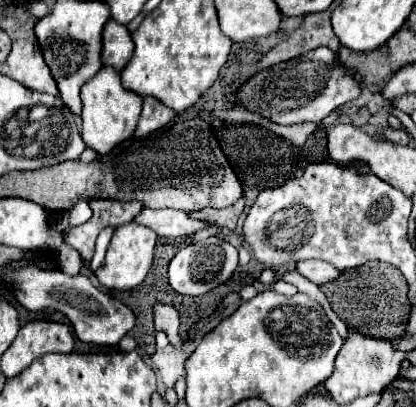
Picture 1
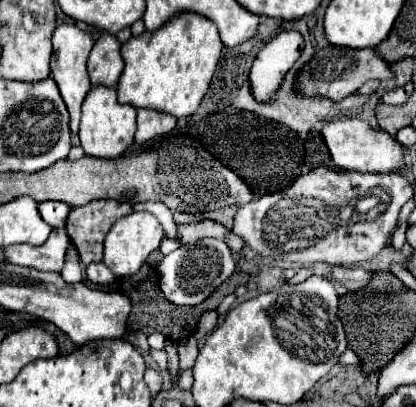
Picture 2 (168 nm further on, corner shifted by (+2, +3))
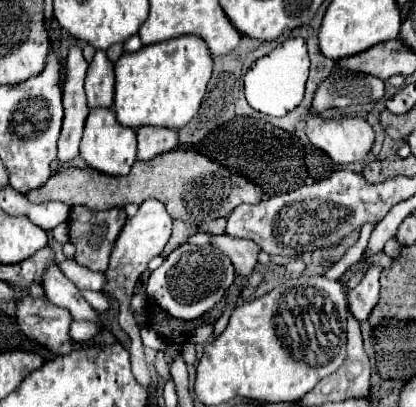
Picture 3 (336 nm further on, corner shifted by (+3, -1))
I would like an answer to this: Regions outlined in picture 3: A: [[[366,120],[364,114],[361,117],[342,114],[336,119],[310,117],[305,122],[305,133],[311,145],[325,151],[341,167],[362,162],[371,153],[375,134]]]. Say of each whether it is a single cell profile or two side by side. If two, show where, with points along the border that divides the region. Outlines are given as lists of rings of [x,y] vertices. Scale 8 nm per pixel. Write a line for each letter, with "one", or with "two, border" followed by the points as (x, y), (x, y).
A: one

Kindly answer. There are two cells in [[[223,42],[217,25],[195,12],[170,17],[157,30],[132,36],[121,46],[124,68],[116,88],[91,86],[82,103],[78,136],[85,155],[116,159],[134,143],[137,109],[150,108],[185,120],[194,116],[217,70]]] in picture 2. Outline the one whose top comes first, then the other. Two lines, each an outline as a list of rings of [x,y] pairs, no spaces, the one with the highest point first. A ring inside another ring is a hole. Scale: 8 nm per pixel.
[[[189,11],[176,13],[157,30],[146,30],[141,35],[130,37],[129,41],[121,46],[124,68],[116,85],[119,104],[129,104],[137,109],[156,109],[174,115],[178,121],[183,120],[182,117],[188,120],[194,116],[209,90],[222,49],[224,46],[217,25],[211,19]]]
[[[91,86],[82,103],[78,136],[85,155],[100,159],[116,159],[134,143],[137,127],[137,108],[119,104],[116,88]]]

